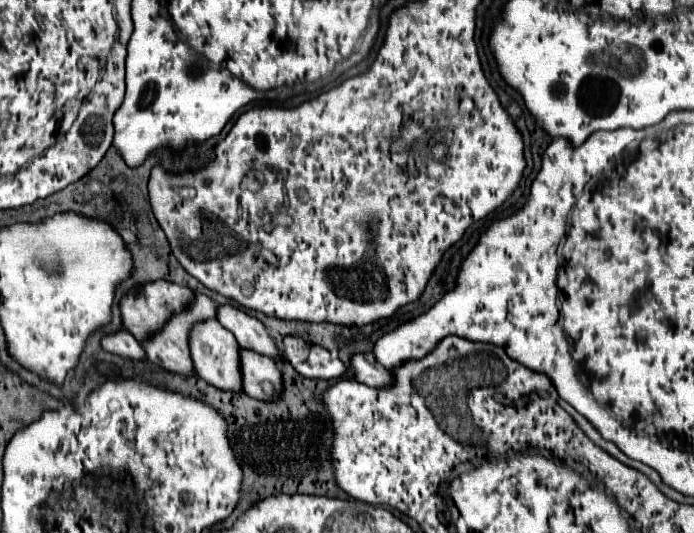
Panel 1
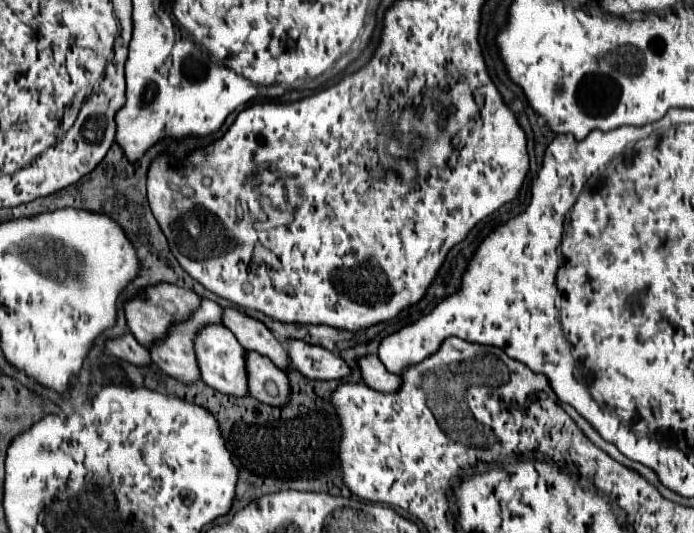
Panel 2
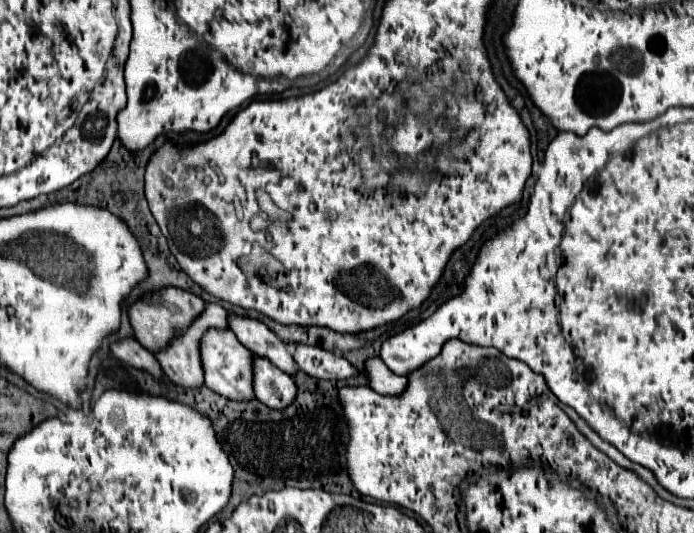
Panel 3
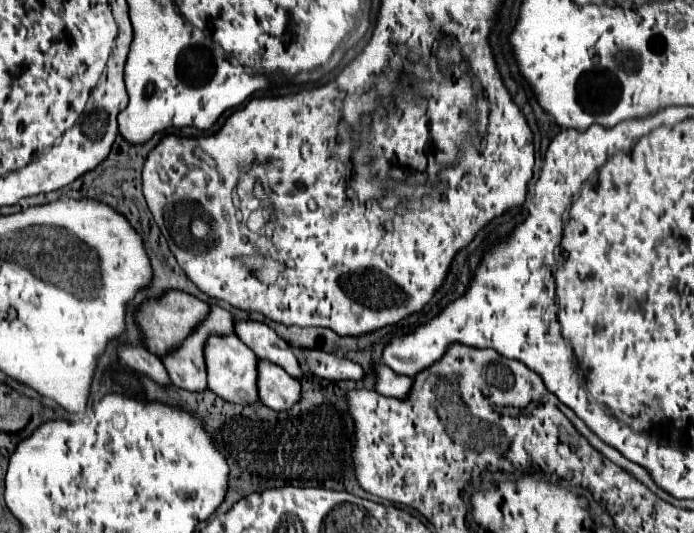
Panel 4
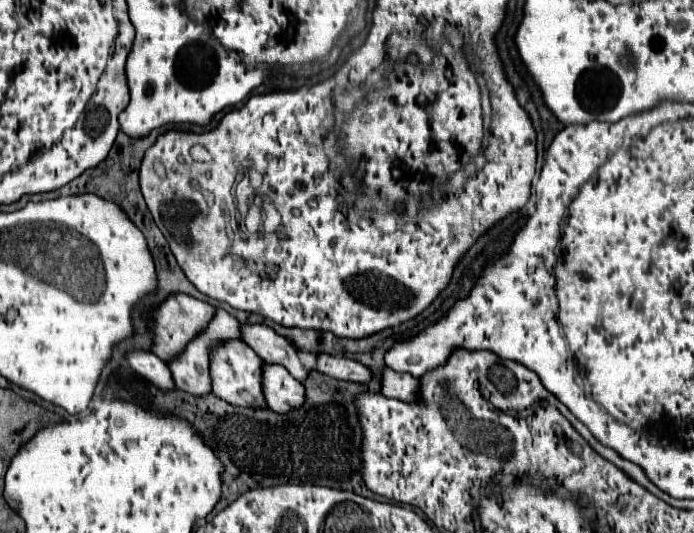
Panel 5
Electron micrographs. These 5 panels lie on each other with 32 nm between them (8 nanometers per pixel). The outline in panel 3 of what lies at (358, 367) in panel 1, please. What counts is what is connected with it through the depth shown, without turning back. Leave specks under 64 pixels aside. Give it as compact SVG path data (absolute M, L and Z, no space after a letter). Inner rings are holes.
M378 356L364 362L364 374L368 376L370 388L378 394L400 394L406 388L406 376L392 374Z

